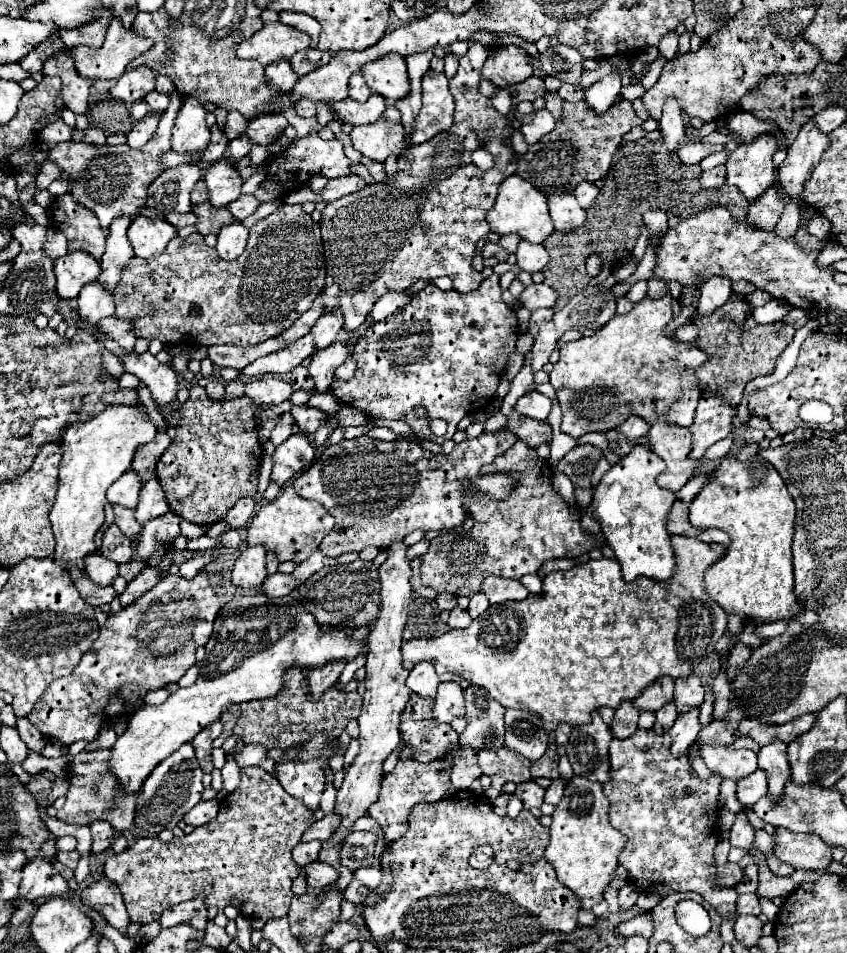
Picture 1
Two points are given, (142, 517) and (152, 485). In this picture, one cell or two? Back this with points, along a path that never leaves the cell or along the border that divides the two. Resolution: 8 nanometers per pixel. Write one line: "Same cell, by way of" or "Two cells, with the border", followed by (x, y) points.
Same cell, by way of (148, 501)

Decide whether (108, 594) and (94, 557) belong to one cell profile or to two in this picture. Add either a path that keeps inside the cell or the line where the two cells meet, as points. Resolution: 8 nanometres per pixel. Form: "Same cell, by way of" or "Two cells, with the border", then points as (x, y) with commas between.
Two cells, with the border (84, 569), (87, 573), (87, 576), (91, 578), (91, 580), (95, 582), (96, 585), (106, 587), (112, 585)

